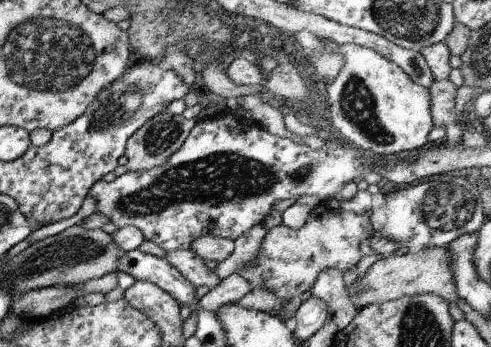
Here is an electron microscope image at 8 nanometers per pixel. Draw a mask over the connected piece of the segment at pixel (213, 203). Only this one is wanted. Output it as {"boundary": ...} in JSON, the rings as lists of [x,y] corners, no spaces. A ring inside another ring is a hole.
{"boundary":[[[225,112],[209,120],[197,121],[183,144],[162,165],[143,172],[127,170],[110,182],[99,179],[87,194],[95,200],[95,212],[103,214],[117,228],[127,225],[138,228],[145,241],[155,243],[166,253],[175,249],[189,249],[190,242],[199,235],[233,240],[254,224],[263,222],[263,217],[275,200],[317,195],[320,200],[327,202],[339,194],[342,184],[349,181],[356,184],[362,179],[358,176],[363,170],[373,171],[373,167],[382,163],[379,157],[342,144],[329,135],[323,135],[325,152],[315,152],[303,143],[295,144],[289,138],[272,135],[247,121],[247,117],[236,112]]]}

